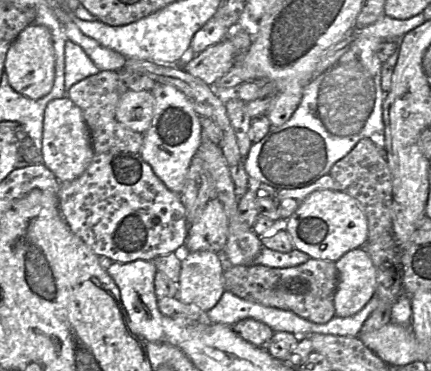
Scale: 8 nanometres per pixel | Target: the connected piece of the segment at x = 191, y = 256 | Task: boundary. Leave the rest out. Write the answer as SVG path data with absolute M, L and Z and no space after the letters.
M185 249L183 250L182 255L182 266L180 271L178 285L177 298L184 304L194 305L198 307L203 313L212 309L220 300L224 294L224 278L223 272L224 269L232 266L225 259L225 264L221 263L221 258L217 253L209 251L197 251L197 252L188 252L184 254Z

